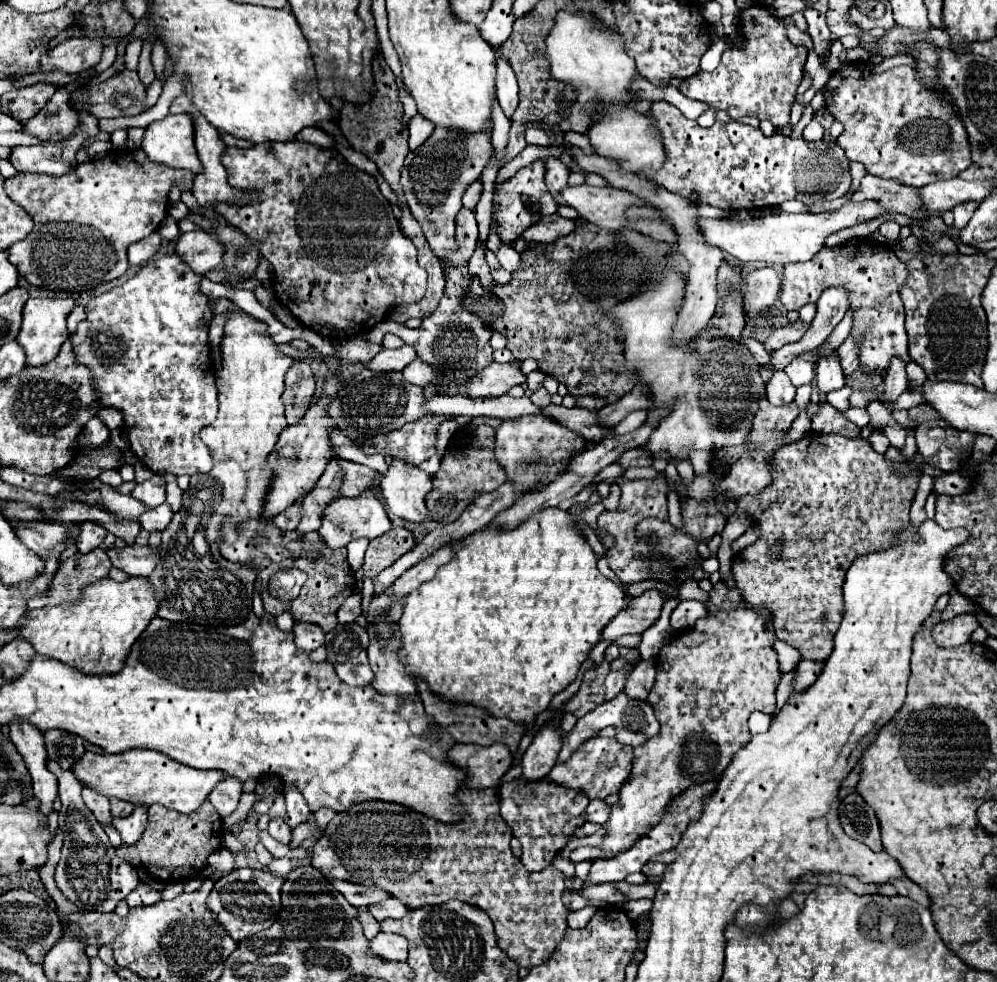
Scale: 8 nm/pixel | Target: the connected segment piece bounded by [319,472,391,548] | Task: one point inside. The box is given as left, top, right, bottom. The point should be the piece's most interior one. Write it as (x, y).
(344, 519)

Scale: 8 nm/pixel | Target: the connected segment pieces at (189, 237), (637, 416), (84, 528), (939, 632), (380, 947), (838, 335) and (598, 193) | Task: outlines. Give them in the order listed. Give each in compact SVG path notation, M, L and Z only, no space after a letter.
M183 232L175 244L175 252L197 274L217 268L223 258L223 248L207 232Z
M637 410L637 412L631 412L621 424L617 424L615 428L611 428L611 434L613 436L623 436L623 434L629 434L629 432L633 432L633 430L637 430L643 422L645 422L645 418L647 418L647 414L645 414L645 410Z
M83 522L81 524L81 534L79 534L79 544L77 544L79 552L87 554L89 550L101 546L105 536L107 536L107 530L103 526L99 526L95 522Z
M959 614L951 620L941 620L933 626L933 638L939 646L959 646L969 640L971 632L979 628L975 614Z
M379 932L369 944L375 950L375 954L381 956L381 958L385 958L385 960L399 960L399 962L407 960L409 942L401 934Z
M849 308L847 312L845 312L845 318L835 326L835 330L833 330L833 334L827 338L827 342L829 342L829 346L841 346L841 342L849 336L849 332L851 332L851 328L853 328L853 310Z
M579 184L563 188L559 194L567 202L567 206L579 212L583 220L607 230L623 228L623 224L629 224L625 218L625 208L639 204L637 196L633 196L631 192L611 186L595 188L589 184Z

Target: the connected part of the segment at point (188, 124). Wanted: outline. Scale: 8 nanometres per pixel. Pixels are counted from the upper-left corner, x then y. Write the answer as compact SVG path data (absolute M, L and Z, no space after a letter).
M169 114L159 122L151 122L145 128L141 148L151 162L169 168L187 168L195 174L201 172L201 162L193 144L193 120L189 114Z

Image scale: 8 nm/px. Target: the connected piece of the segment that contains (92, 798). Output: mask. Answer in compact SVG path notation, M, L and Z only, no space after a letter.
M83 786L83 800L87 804L87 808L95 814L95 818L99 822L111 822L111 814L109 814L109 798L99 794L97 790Z

